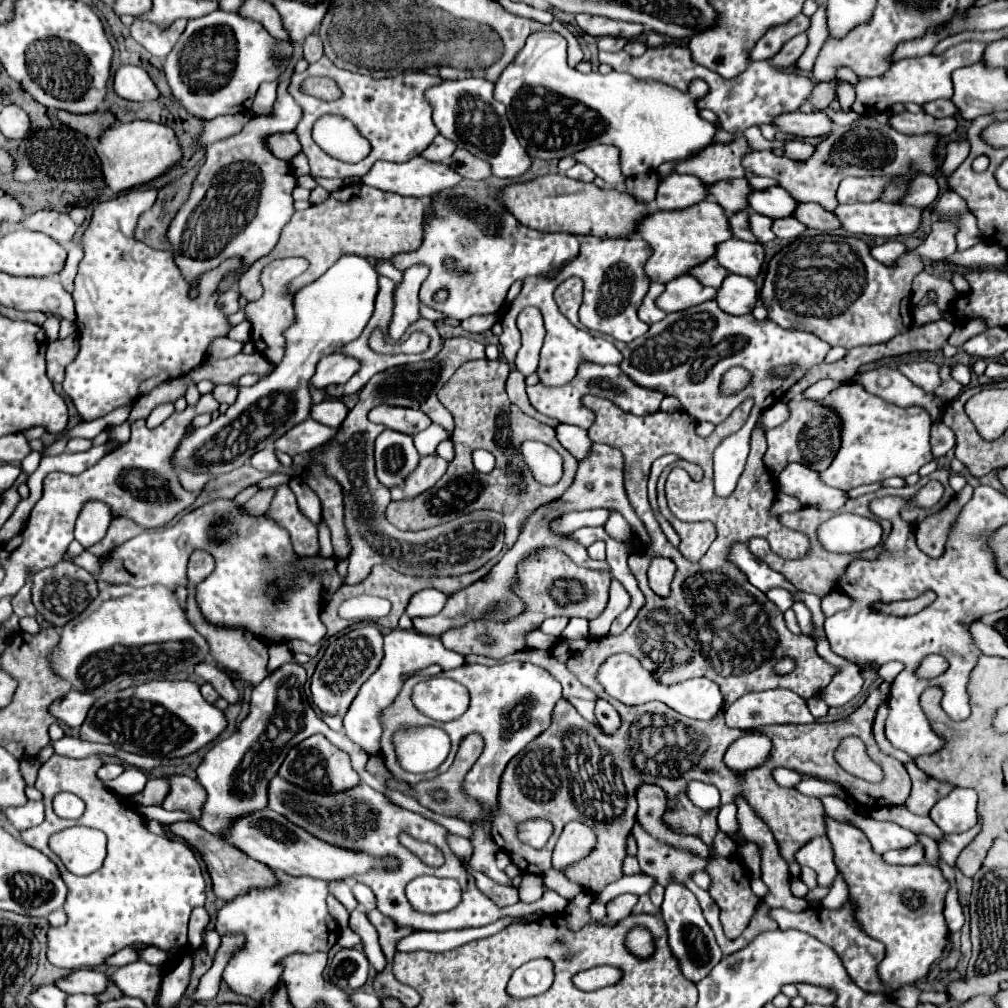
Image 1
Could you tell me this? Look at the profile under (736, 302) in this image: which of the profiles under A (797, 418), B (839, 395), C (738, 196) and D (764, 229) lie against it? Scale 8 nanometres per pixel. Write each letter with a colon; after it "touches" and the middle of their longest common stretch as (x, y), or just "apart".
A: apart
B: apart
C: apart
D: apart

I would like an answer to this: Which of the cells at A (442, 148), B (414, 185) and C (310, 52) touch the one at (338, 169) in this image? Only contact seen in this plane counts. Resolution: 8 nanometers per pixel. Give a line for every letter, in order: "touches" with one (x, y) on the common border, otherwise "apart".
A: touches (430, 144)
B: touches (390, 161)
C: touches (316, 60)

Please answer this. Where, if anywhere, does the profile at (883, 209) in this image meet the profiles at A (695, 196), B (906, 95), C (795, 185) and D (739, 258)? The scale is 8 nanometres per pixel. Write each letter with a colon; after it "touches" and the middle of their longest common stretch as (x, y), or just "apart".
A: apart
B: apart
C: touches (889, 202)
D: apart

